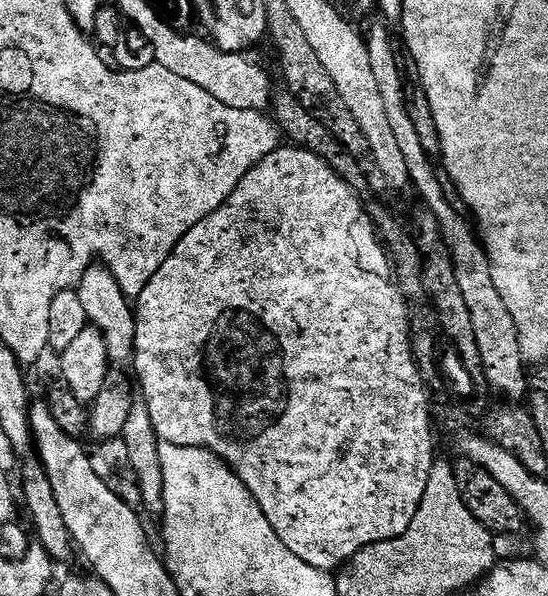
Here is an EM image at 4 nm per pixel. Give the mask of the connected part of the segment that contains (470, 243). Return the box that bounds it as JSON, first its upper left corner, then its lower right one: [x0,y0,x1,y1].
[365,25,528,400]

